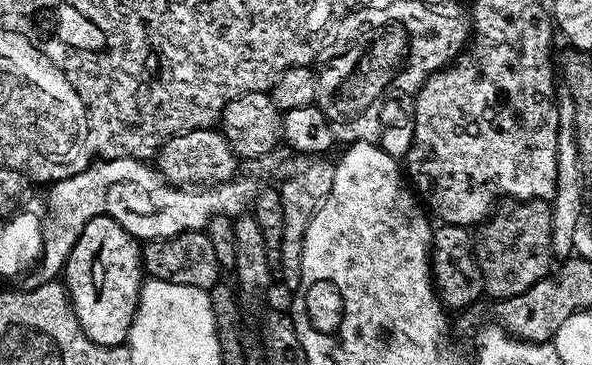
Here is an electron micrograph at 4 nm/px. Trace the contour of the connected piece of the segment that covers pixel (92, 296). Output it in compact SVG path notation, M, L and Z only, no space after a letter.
M92 218L82 228L68 262L62 271L62 281L72 300L72 307L90 340L103 346L123 346L136 315L136 305L140 303L142 285L142 246L132 235L127 234L112 218Z

